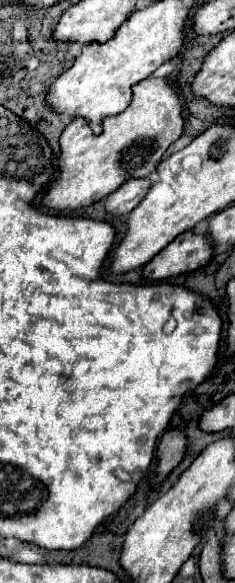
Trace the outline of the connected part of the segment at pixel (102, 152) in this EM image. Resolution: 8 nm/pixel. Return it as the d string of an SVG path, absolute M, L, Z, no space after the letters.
M166 77L144 79L132 91L132 105L114 117L104 117L100 135L94 135L82 117L70 123L70 131L64 129L60 135L60 175L42 199L46 207L60 211L88 207L108 197L130 177L148 177L156 171L166 149L184 131L180 97Z

